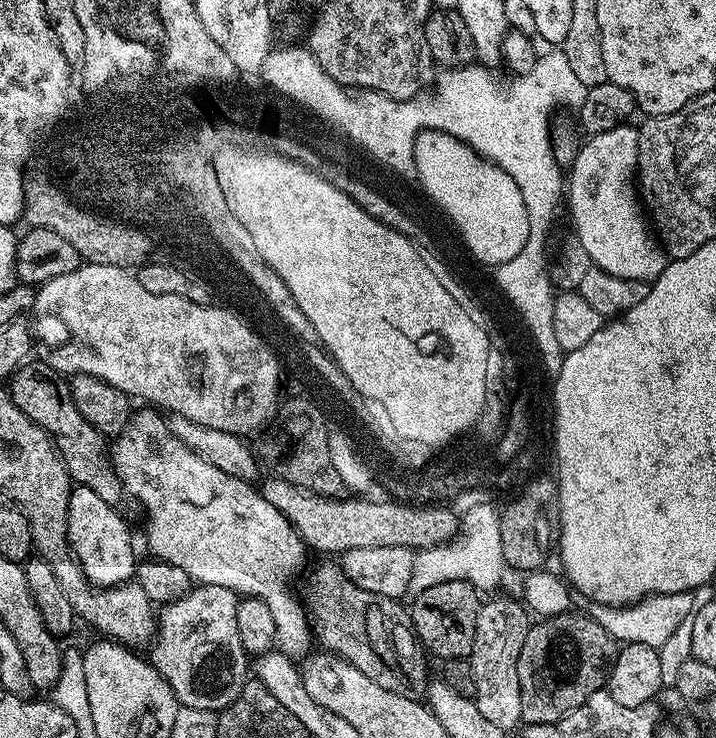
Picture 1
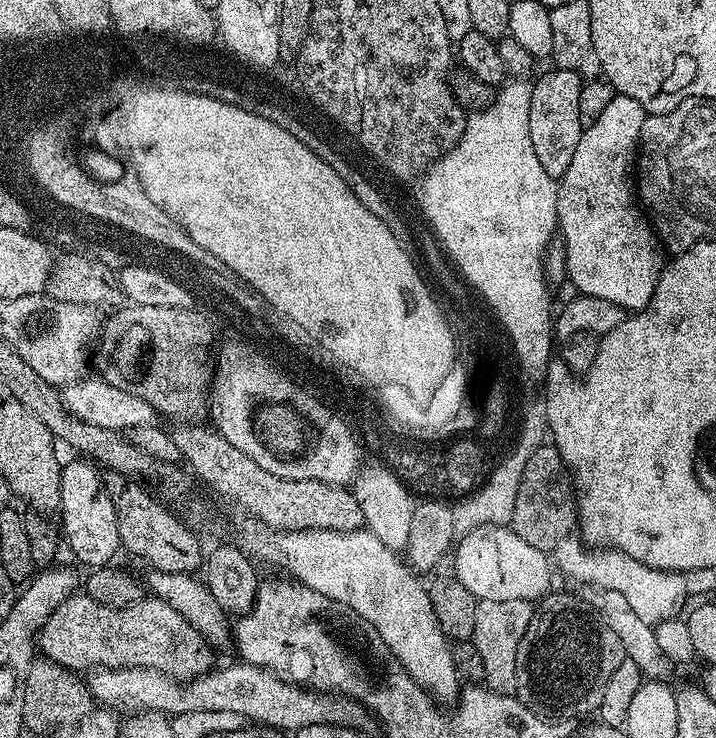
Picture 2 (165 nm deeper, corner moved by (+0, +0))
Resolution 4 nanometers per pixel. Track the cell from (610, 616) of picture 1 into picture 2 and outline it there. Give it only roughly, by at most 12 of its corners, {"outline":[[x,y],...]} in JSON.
{"outline":[[559,540],[559,571],[617,591],[653,626],[679,617],[683,573],[616,549]]}

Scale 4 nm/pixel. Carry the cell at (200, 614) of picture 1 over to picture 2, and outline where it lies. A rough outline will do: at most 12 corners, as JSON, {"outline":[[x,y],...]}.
{"outline":[[71,596],[38,648],[63,668],[213,671],[213,645],[174,606]]}

